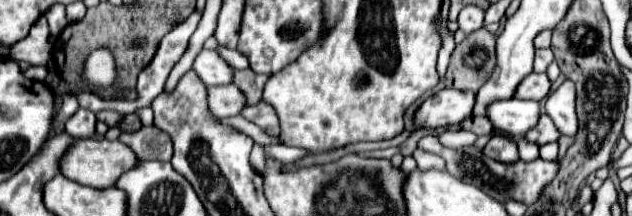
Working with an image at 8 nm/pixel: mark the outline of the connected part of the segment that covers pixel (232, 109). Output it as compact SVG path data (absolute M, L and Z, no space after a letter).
M233 84L209 88L207 100L209 100L207 104L211 106L211 114L213 114L215 118L237 116L237 114L243 110L243 106L245 106L245 96L243 96L241 90L235 88Z

